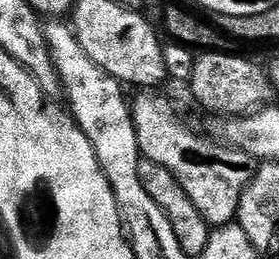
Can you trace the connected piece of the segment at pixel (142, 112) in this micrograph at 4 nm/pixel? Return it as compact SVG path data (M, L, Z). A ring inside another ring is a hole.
M161 91L138 92L136 94L138 97L134 96L131 101L133 122L135 123L142 158L151 163L159 163L159 167L167 167L167 171L171 171L171 175L175 175L175 179L179 179L179 187L183 187L183 191L187 191L191 203L195 203L195 207L199 207L199 215L203 215L203 219L207 219L210 227L230 224L237 216L239 199L243 195L247 183L253 178L255 172L254 158L243 152L242 149L235 149L228 143L220 145L219 142L212 141L211 138L204 137L201 133L196 133L177 114L176 107L163 94L157 92Z

